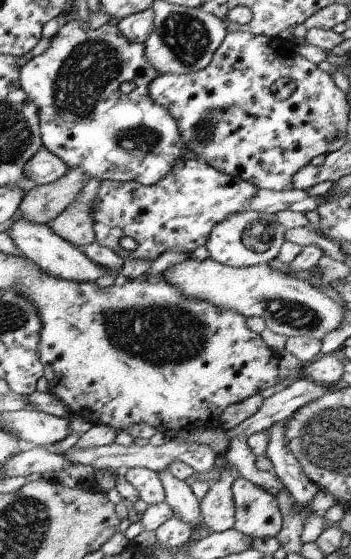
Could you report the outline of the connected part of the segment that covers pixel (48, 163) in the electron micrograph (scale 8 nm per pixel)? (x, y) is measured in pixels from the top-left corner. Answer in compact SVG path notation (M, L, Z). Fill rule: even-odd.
M40 146L24 165L24 175L33 185L48 184L60 179L68 171L66 163Z

